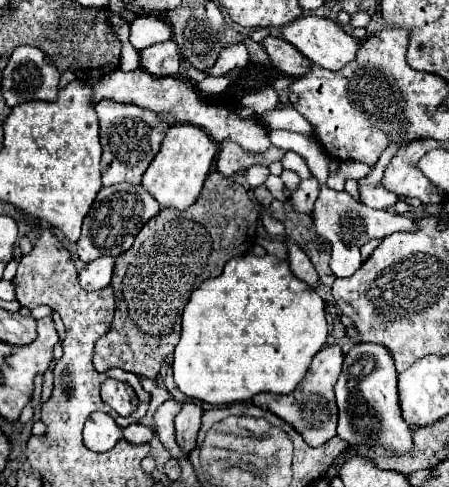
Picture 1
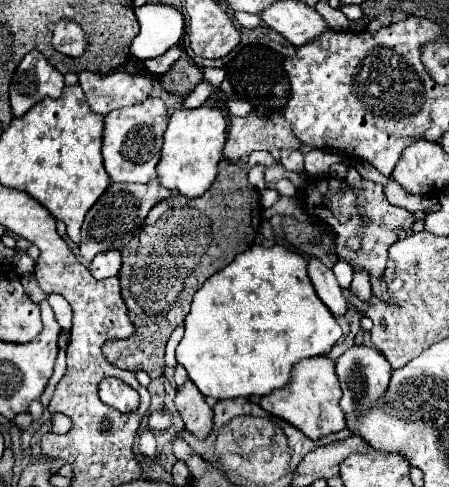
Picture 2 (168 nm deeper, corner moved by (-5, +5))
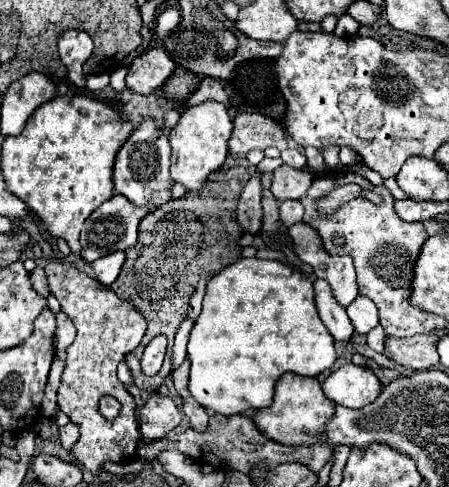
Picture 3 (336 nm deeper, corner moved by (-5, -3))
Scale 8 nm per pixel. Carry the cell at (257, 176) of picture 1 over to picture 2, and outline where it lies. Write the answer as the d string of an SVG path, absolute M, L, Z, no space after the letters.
M251 152L247 158L249 158L249 166L255 166L255 164L271 166L271 164L275 164L275 160L271 158L269 152Z

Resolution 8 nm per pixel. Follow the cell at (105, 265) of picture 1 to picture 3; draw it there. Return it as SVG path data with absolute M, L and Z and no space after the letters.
M113 252L111 256L103 256L103 258L95 260L93 270L95 270L97 280L101 284L105 284L105 286L111 286L113 280L119 276L123 262L125 262L125 254L123 252Z

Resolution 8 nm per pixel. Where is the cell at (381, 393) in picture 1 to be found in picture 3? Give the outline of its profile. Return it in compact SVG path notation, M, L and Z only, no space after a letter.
M349 362L327 376L323 392L347 408L363 408L379 396L381 380L371 368Z

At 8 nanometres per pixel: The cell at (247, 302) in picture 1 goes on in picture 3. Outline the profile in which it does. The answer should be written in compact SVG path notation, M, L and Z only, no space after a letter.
M243 258L223 268L207 284L203 312L195 320L187 344L187 360L191 364L189 392L203 408L223 416L243 414L249 408L267 408L273 400L275 384L285 372L317 376L331 368L337 358L333 344L335 340L317 314L309 278L277 260Z

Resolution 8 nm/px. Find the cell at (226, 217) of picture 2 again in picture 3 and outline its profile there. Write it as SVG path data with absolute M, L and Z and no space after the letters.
M239 166L231 170L217 170L209 176L201 192L187 192L179 200L169 200L167 204L155 208L151 216L145 216L143 224L139 224L139 240L135 248L125 252L127 260L121 274L111 284L113 292L143 312L149 324L143 342L125 356L137 388L157 392L171 372L167 354L167 362L163 362L163 368L155 376L143 374L139 362L145 346L159 334L167 336L167 346L171 346L179 324L187 316L189 298L195 294L199 280L207 274L215 276L225 266L241 260L239 240L243 238L243 230L237 220L237 204L249 178L251 174Z

